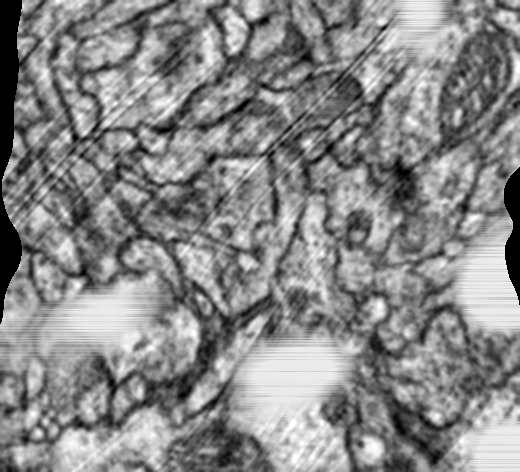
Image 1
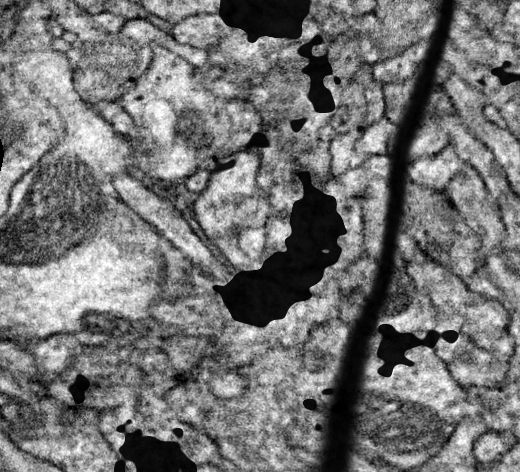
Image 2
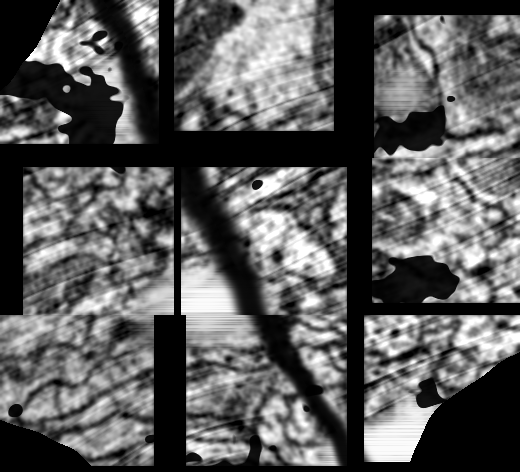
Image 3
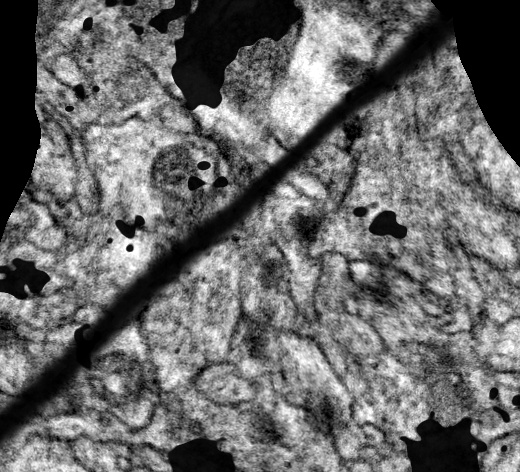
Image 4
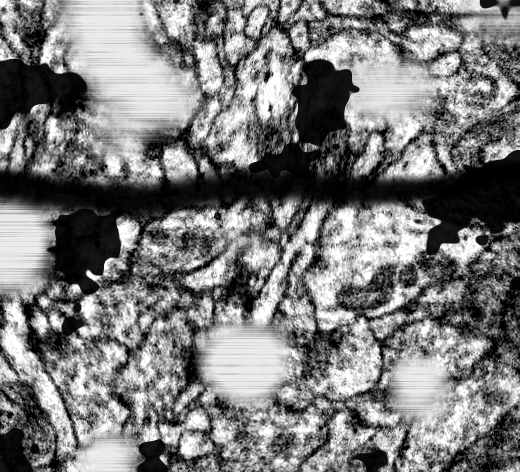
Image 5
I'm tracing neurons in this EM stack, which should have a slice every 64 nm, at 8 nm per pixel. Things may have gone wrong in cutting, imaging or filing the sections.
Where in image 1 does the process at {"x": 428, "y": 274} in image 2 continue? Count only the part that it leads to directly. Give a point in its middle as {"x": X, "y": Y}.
{"x": 377, "y": 2}

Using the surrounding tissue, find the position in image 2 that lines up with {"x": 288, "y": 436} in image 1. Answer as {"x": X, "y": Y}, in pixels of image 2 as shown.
{"x": 69, "y": 277}

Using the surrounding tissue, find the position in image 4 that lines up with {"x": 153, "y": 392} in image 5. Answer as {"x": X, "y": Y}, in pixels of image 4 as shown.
{"x": 419, "y": 333}

